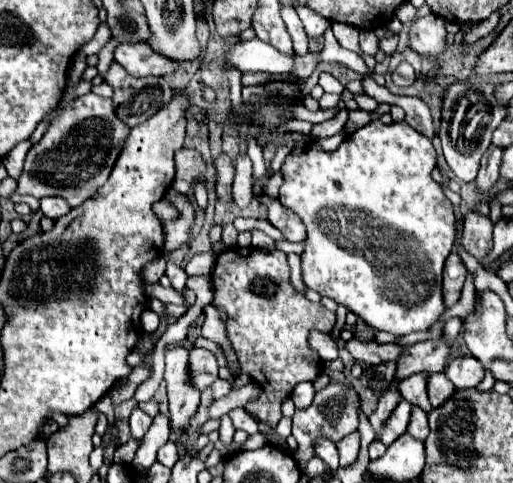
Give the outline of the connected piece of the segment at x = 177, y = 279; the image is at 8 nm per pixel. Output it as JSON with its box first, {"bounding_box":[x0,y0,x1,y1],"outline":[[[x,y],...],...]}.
{"bounding_box":[163,252,187,292],"outline":[[[165,252],[163,258],[167,260],[167,270],[165,270],[165,274],[167,274],[167,278],[171,280],[171,286],[173,286],[177,292],[181,292],[181,290],[185,288],[187,272],[185,272],[179,264],[175,264],[175,262],[171,260],[171,254],[169,254],[169,252]]]}

